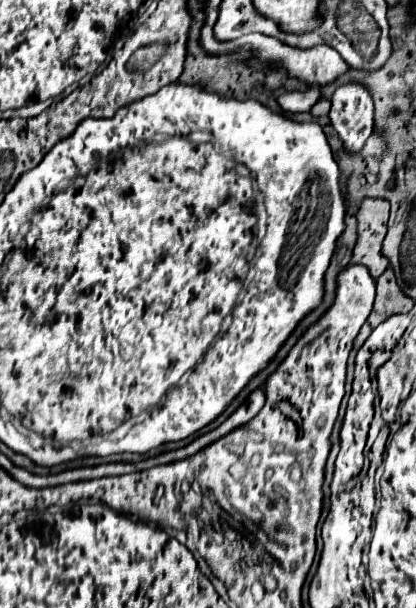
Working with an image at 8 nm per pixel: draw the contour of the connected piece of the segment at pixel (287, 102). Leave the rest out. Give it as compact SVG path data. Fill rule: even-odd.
M310 89L310 91L296 91L296 93L284 93L278 97L278 103L284 111L288 113L304 113L310 111L310 107L320 99L320 91L318 89Z

